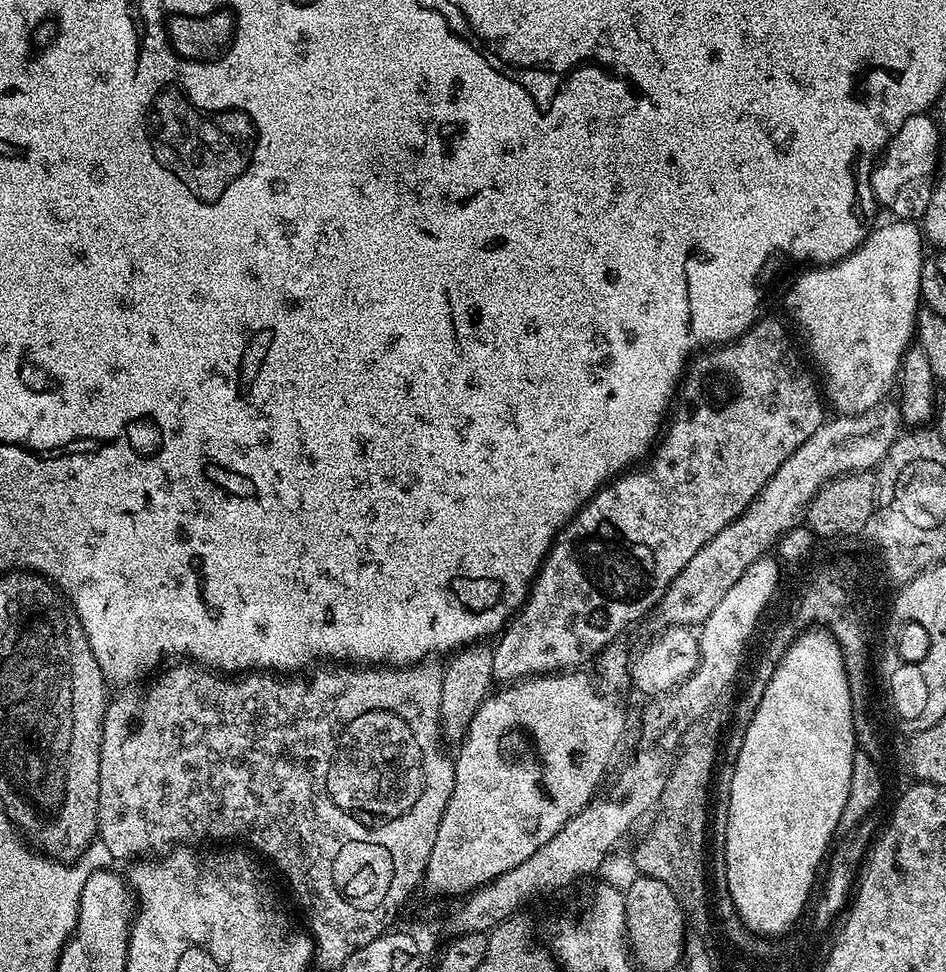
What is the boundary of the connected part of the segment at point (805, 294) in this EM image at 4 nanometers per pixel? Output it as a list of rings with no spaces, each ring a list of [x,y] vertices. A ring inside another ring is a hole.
[[[895,218],[889,221],[881,228],[873,227],[849,256],[827,266],[812,266],[801,271],[804,273],[784,296],[784,304],[813,362],[820,367],[819,379],[827,403],[845,416],[869,412],[874,406],[885,403],[887,396],[884,395],[897,383],[904,350],[916,335],[916,313],[922,307],[920,271],[926,255],[926,240],[919,223]]]

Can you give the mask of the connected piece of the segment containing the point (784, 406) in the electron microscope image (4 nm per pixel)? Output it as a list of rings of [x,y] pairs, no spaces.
[[[757,319],[756,323],[747,332],[743,332],[737,340],[709,347],[689,360],[674,397],[670,419],[643,467],[639,470],[629,470],[617,476],[615,480],[608,481],[578,509],[575,516],[556,535],[548,556],[540,565],[540,571],[537,572],[535,580],[529,587],[528,599],[520,607],[520,611],[508,622],[504,631],[499,633],[495,641],[497,644],[494,644],[492,648],[494,681],[515,682],[526,680],[530,676],[547,676],[553,672],[579,669],[587,660],[595,661],[609,644],[620,638],[616,636],[622,635],[624,628],[638,623],[651,608],[653,611],[659,605],[670,582],[678,578],[678,574],[690,562],[690,558],[694,558],[694,554],[698,554],[698,550],[702,550],[702,546],[706,546],[710,538],[717,536],[723,528],[730,526],[730,522],[737,520],[748,509],[750,502],[766,486],[766,482],[776,473],[778,466],[782,466],[782,462],[786,462],[786,458],[790,458],[790,454],[794,454],[794,450],[798,450],[798,446],[802,446],[802,442],[806,442],[806,438],[810,438],[810,434],[814,434],[814,430],[818,430],[818,426],[824,423],[826,404],[822,399],[822,392],[817,381],[814,376],[814,381],[812,381],[811,374],[804,369],[804,364],[800,361],[800,356],[796,353],[796,348],[792,345],[787,330],[776,320],[764,319]]]

